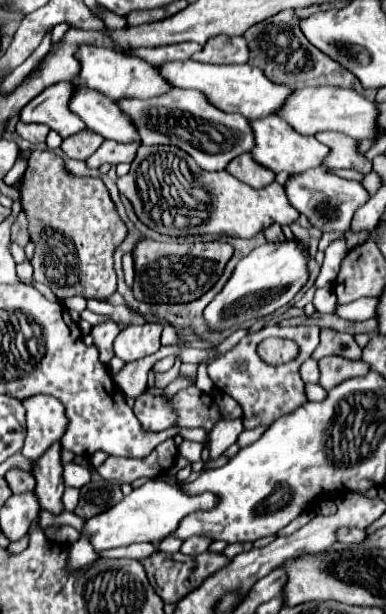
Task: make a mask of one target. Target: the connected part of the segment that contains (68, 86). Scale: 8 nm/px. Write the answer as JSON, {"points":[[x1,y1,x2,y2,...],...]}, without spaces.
{"points":[[62,81,44,89,38,97,34,97,20,113,24,123,44,123,50,129,58,131,62,139,86,131,88,127,70,111,70,95,74,95,76,83]]}

